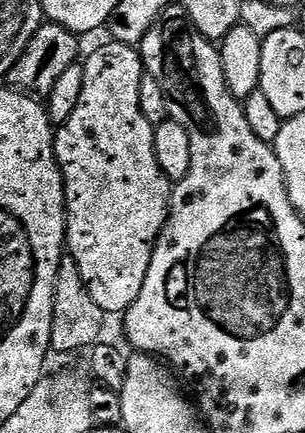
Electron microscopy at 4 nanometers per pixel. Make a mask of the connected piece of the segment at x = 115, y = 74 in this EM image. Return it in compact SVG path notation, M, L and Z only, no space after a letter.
M107 40L107 45L94 49L90 54L85 54L81 62L84 71L84 87L80 91L80 103L76 103L76 111L72 111L72 119L68 123L57 126L54 134L54 154L58 160L58 166L62 172L62 182L66 188L66 247L68 255L80 267L80 275L88 287L88 295L92 295L93 302L108 315L125 314L132 303L140 295L140 287L144 287L144 275L148 275L148 267L152 263L152 251L166 225L166 217L170 214L170 195L172 183L160 171L160 163L156 163L156 151L154 150L154 126L144 119L144 111L140 111L140 83L144 76L141 52L133 45L125 45L119 41Z

